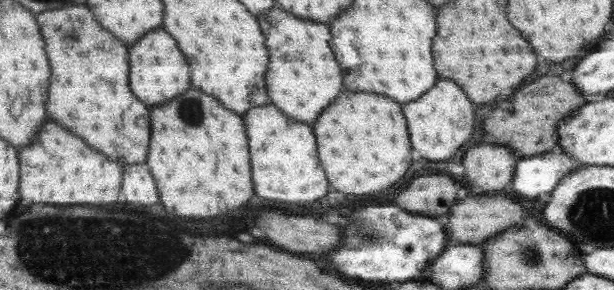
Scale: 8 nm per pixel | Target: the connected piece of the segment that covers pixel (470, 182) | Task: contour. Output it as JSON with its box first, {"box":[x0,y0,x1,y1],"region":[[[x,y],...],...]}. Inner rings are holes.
{"box":[463,145,519,191],"region":[[[479,145],[471,147],[463,161],[465,175],[463,182],[467,189],[483,189],[483,191],[499,191],[513,182],[518,169],[519,158],[502,145]]]}

